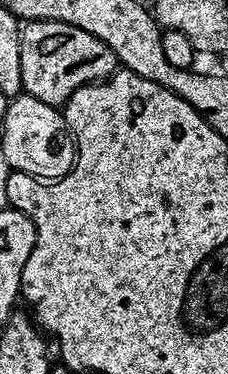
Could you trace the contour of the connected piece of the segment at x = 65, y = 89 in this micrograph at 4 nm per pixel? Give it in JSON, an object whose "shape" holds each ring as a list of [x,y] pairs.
{"shape":[[[29,21],[22,26],[21,79],[22,92],[41,99],[41,103],[62,106],[82,85],[106,81],[117,68],[113,51],[101,39],[60,21]]]}

